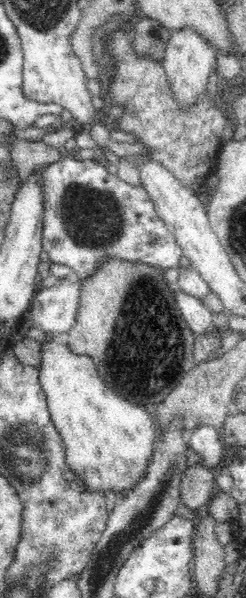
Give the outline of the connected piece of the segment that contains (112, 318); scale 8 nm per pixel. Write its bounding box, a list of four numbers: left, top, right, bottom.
[65,259,196,405]

